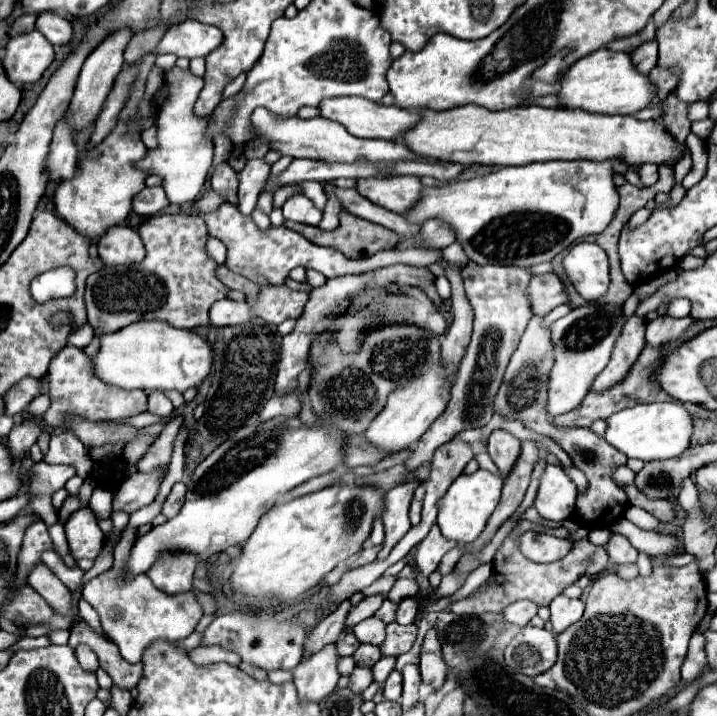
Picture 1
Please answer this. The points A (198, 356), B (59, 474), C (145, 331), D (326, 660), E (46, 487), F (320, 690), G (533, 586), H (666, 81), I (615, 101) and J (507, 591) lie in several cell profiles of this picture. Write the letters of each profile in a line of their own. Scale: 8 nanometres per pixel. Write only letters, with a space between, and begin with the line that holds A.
A C
B E
D F
G J
H
I

